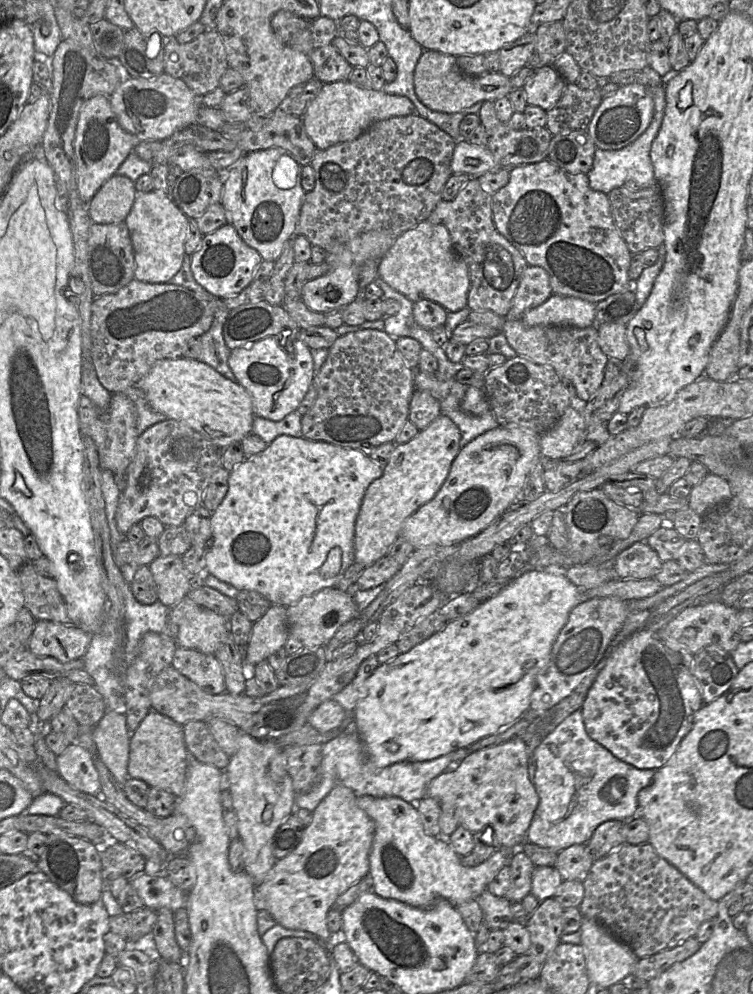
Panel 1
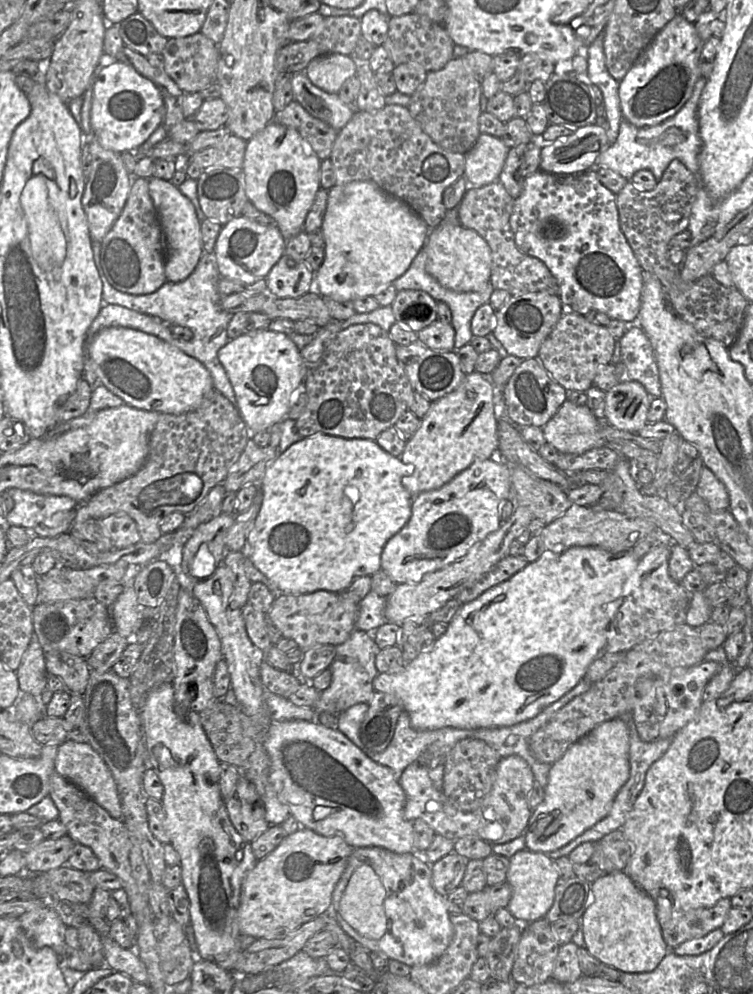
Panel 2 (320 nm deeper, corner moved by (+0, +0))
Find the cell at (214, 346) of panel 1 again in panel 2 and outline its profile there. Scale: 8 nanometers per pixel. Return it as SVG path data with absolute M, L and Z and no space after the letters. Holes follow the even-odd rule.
M204 253L195 270L182 282L166 282L151 294L133 295L118 291L109 283L104 271L98 270L98 273L103 285L102 299L105 304L87 331L82 371L82 379L92 389L101 384L89 353L93 338L104 328L125 327L155 335L200 361L210 372L214 388L236 406L233 387L218 359L218 351L230 340L227 336L227 327L233 315L223 310L220 305L222 296L218 290L218 283L221 276L213 253ZM172 325L189 328L193 333L193 338L190 341L175 338L171 332Z

